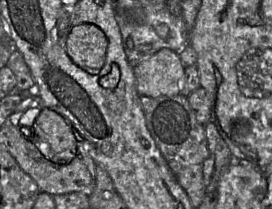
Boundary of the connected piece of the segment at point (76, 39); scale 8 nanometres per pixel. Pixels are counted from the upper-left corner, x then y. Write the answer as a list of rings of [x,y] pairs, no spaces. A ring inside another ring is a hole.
[[[94,24],[73,26],[67,35],[66,53],[74,64],[90,74],[98,74],[107,51],[107,38]]]

